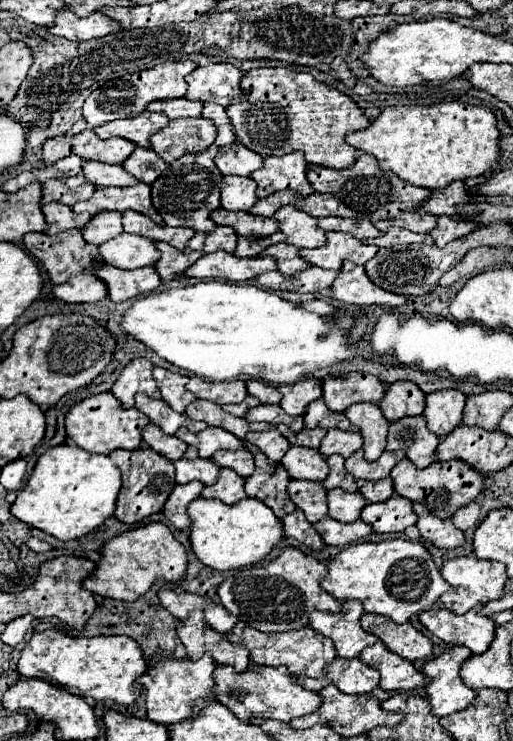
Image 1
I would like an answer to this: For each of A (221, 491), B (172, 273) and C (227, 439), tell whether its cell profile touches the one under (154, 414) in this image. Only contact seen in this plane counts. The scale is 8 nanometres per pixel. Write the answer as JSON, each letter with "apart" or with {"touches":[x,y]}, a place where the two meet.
{"A":"apart","B":"apart","C":{"touches":[189,430]}}

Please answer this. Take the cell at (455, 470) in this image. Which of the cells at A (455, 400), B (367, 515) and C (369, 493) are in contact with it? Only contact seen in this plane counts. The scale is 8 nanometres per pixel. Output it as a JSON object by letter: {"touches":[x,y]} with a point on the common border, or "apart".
{"A":"apart","B":{"touches":[406,498]},"C":{"touches":[392,482]}}

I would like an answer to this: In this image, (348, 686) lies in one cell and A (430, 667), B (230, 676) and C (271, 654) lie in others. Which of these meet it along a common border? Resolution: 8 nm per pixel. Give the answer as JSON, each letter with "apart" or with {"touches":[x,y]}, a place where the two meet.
{"A":"apart","B":{"touches":[304,687]},"C":{"touches":[325,671]}}

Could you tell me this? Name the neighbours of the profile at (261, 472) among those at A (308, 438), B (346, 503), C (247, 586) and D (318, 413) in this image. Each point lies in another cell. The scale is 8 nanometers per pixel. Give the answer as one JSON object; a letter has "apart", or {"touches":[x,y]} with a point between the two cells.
{"A":"apart","B":"apart","C":"apart","D":"apart"}

